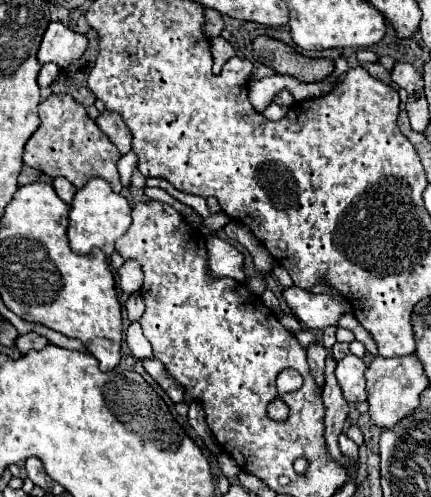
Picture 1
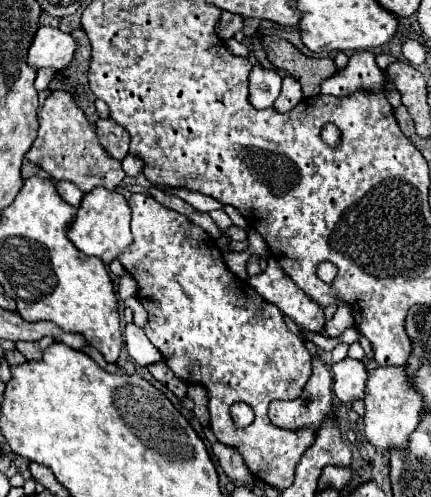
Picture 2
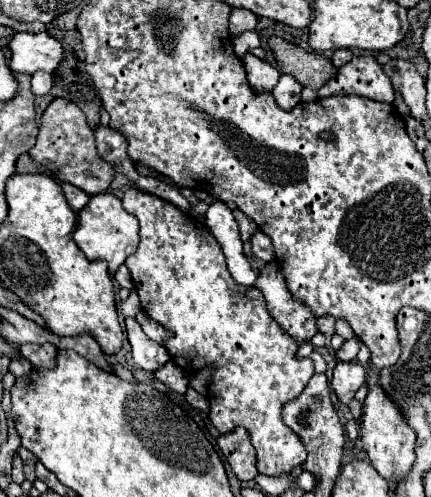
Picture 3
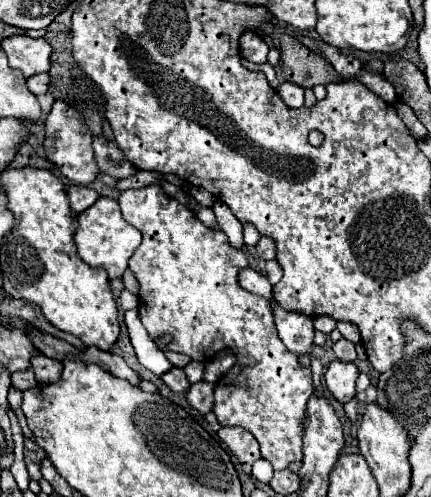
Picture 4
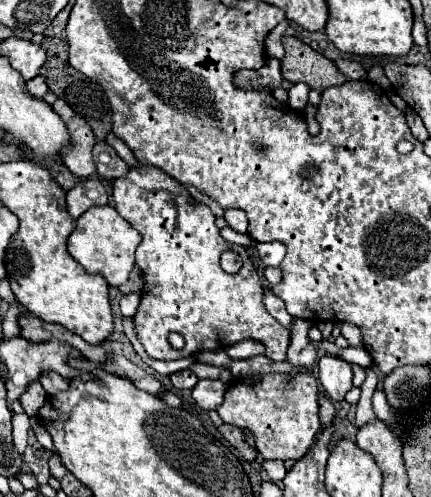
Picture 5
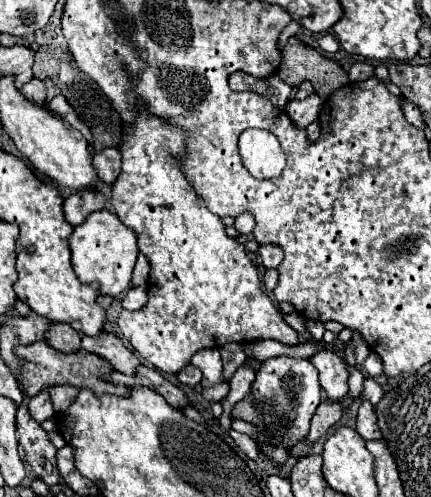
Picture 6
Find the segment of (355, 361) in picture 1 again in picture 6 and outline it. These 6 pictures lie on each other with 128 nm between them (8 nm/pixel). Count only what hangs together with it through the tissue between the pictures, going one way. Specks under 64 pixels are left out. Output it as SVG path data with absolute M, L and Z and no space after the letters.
M318 352L310 358L310 362L320 372L320 386L328 394L330 400L340 400L348 394L348 368L344 360L340 360L334 352Z

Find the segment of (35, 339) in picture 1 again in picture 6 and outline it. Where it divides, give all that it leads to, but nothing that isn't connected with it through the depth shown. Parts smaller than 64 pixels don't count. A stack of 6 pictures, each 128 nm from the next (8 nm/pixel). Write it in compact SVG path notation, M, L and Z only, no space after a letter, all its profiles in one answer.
M56 386L56 388L50 388L50 398L54 402L54 410L56 412L64 412L68 404L72 404L72 398L78 394L76 388L72 386Z

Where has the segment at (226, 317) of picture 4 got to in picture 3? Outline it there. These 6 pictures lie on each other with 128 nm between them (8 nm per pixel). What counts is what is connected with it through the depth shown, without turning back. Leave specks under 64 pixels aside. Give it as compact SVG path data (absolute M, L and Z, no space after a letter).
M128 188L122 198L124 208L138 218L140 224L140 244L138 250L128 256L124 262L132 274L134 288L140 296L142 310L164 326L168 338L164 340L164 348L168 350L172 362L182 368L186 374L194 374L208 366L212 370L210 380L210 420L220 434L232 432L236 426L244 426L248 430L250 442L256 448L256 468L266 476L282 476L290 474L294 466L300 466L306 460L306 448L302 440L282 422L282 404L300 396L306 388L308 380L314 374L314 366L310 358L298 358L298 344L288 336L276 320L270 316L266 308L266 300L258 288L240 286L232 280L224 254L216 242L216 238L208 232L204 224L200 224L190 214L178 210L176 206L152 196L144 194L136 188Z

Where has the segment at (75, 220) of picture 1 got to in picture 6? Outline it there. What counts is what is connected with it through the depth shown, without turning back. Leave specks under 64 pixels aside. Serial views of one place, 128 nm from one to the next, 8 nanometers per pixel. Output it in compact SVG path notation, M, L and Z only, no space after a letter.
M100 210L92 212L82 226L76 226L70 234L70 250L72 250L72 266L76 276L82 282L98 282L100 294L120 296L130 286L132 270L138 256L136 234L128 230L114 212Z

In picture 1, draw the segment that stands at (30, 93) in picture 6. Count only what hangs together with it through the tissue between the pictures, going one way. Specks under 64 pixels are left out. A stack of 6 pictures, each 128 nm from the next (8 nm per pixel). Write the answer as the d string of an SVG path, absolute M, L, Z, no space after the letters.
M44 64L42 70L40 70L40 74L38 74L38 84L40 84L42 88L50 86L50 84L54 82L54 78L58 76L58 72L60 72L60 68L58 68L56 64Z

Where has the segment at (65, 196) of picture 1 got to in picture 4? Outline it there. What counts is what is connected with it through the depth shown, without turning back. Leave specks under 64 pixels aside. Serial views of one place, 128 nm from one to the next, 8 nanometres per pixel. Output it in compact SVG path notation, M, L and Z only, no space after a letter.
M72 184L72 186L68 188L68 198L70 198L70 208L72 208L76 214L80 214L82 210L90 208L100 196L98 196L98 192L96 192L94 188L90 188L90 186L76 186L76 184Z

